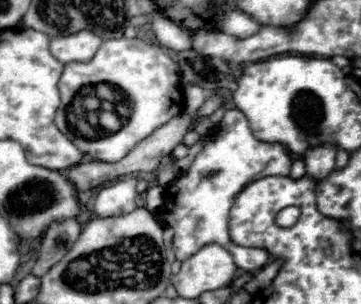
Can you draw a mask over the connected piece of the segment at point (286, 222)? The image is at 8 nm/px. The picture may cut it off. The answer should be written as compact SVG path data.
M296 206L286 207L281 210L276 218L276 224L281 227L291 227L300 216L300 209Z

